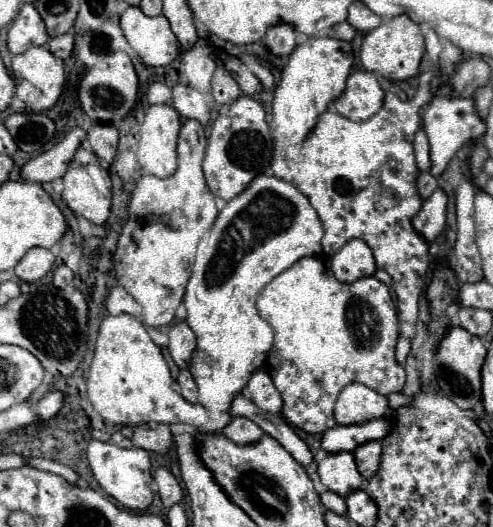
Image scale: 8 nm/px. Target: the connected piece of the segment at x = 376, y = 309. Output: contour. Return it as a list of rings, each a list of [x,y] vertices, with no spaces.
[[[305,257],[279,273],[259,295],[257,309],[265,321],[275,329],[275,343],[267,357],[269,373],[283,397],[281,415],[290,425],[307,433],[321,433],[335,425],[333,403],[337,393],[351,383],[361,383],[375,393],[389,395],[401,391],[405,371],[395,363],[395,343],[399,335],[397,309],[391,299],[389,287],[373,275],[361,277],[353,283],[341,283],[333,277],[327,259]]]

